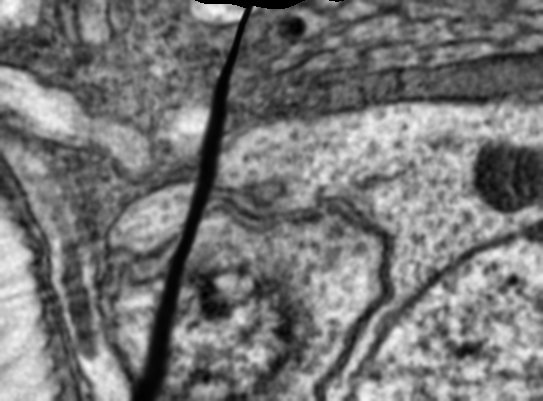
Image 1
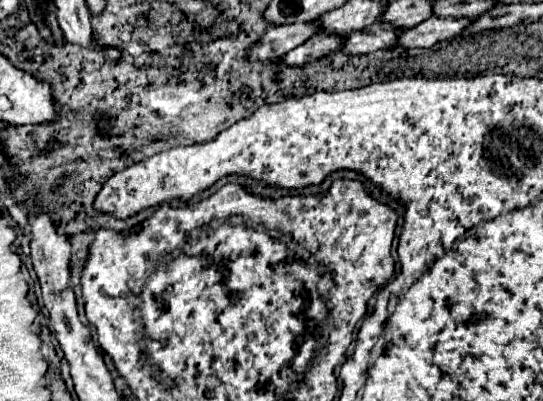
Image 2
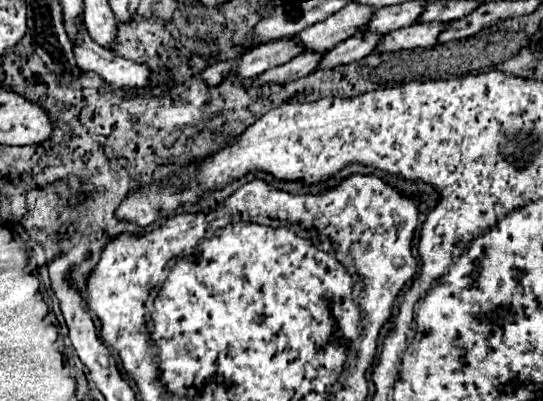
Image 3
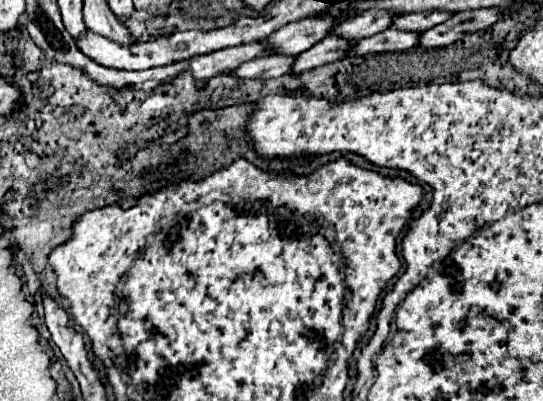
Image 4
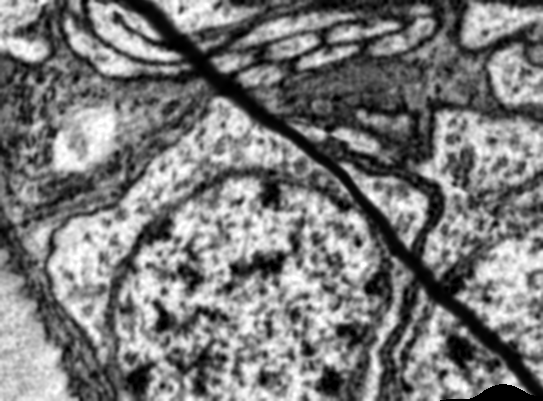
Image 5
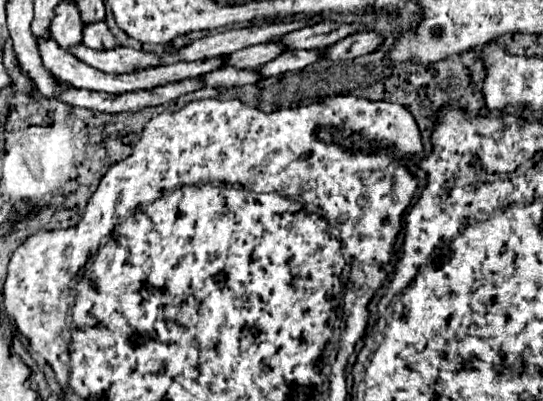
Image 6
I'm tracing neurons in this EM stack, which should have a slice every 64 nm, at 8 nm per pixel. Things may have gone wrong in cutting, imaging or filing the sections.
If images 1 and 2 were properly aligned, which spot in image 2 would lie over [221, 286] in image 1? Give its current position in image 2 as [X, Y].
[237, 271]

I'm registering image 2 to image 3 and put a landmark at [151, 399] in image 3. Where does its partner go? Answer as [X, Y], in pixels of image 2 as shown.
[123, 382]

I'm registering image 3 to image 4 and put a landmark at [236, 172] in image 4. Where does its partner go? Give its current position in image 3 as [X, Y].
[250, 182]

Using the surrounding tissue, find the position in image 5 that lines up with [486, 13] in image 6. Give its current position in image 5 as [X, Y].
[500, 21]

